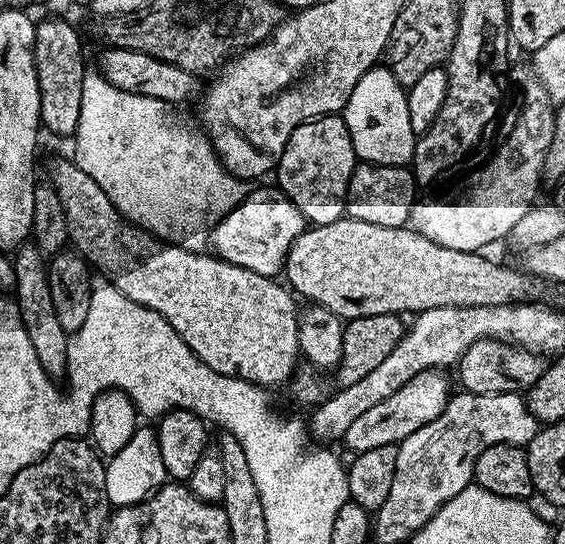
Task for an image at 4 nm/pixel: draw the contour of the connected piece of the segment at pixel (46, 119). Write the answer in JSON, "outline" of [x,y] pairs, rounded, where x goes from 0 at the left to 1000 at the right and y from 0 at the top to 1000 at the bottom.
{"outline":[[[67,37],[60,55],[60,119],[71,158],[73,233],[103,250],[129,252],[142,224],[142,188],[156,131],[145,74],[117,37]]]}

